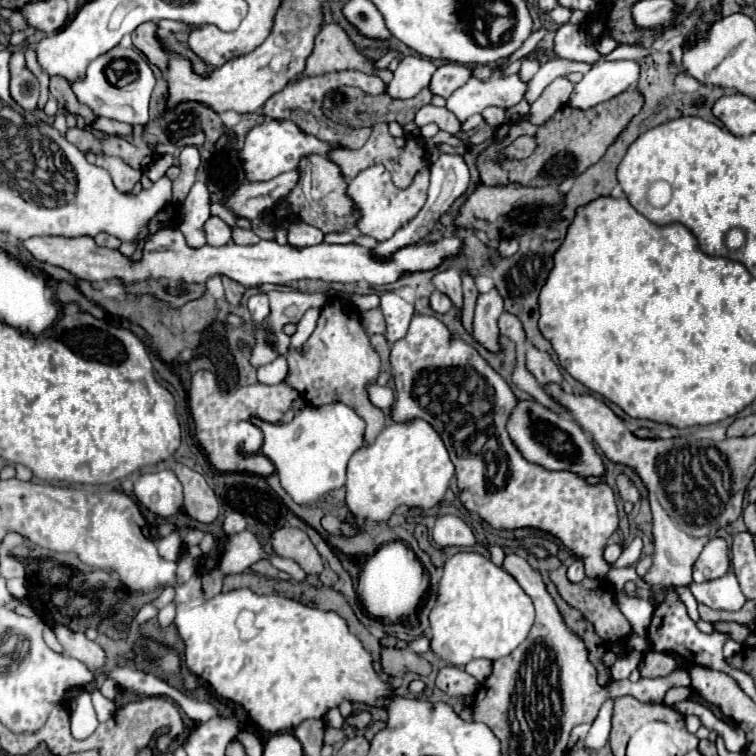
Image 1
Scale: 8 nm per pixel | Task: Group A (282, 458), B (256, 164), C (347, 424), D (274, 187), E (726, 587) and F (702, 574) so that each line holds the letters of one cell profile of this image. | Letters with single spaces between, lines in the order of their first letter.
A C
B
D
E
F

